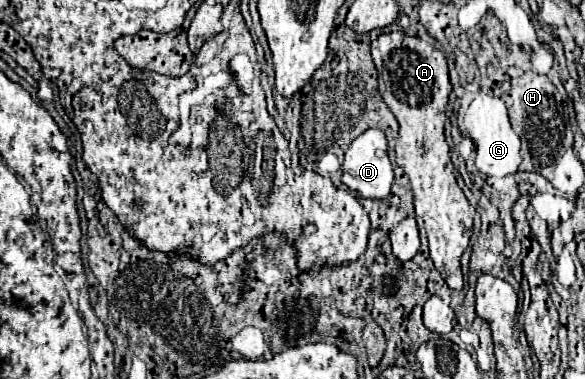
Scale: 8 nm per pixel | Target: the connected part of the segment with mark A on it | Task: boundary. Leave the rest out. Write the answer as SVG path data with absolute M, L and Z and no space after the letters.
M403 32L379 34L379 38L371 42L371 54L379 72L379 94L399 122L399 138L395 146L397 164L409 176L415 214L425 222L431 258L447 286L461 290L463 274L459 260L469 246L475 208L457 186L449 146L443 136L443 124L447 118L445 106L451 92L445 54L429 42L417 36L405 36Z

